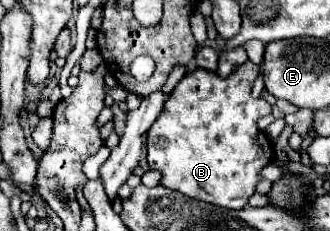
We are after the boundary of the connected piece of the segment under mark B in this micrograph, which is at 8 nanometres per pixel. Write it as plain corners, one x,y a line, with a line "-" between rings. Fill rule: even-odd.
247,61
229,79
195,69
179,81
147,133
147,161
161,171
163,187
225,209
243,209
249,203
261,169
273,159
273,143
257,127
257,119
269,115
271,105
251,97
257,75
259,65

